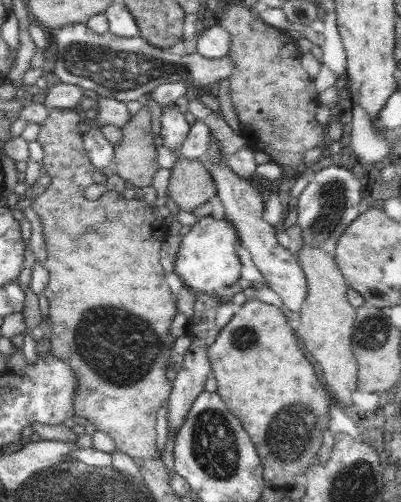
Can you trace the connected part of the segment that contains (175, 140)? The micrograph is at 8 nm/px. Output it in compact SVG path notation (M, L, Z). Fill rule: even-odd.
M175 103L162 105L160 123L162 124L160 138L164 140L163 146L168 147L171 151L177 151L191 129L185 114Z

